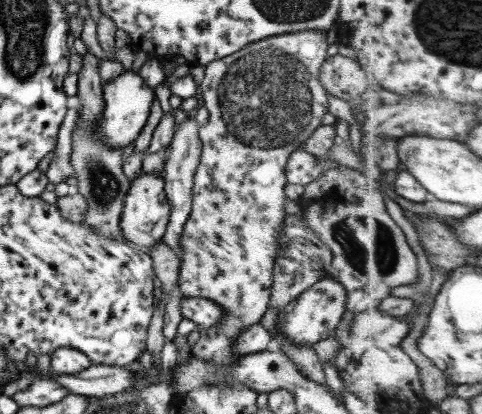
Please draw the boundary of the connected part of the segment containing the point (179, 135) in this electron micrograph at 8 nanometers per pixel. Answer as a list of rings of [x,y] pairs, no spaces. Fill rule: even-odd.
[[[189,117],[180,121],[180,125],[173,132],[173,137],[168,145],[169,148],[161,172],[162,180],[164,180],[164,194],[166,194],[166,200],[170,206],[170,216],[161,240],[172,252],[176,252],[178,255],[180,255],[180,243],[178,243],[180,232],[182,232],[184,221],[188,218],[191,209],[192,177],[194,177],[194,170],[200,159],[200,140],[197,135],[199,126],[194,119]]]

